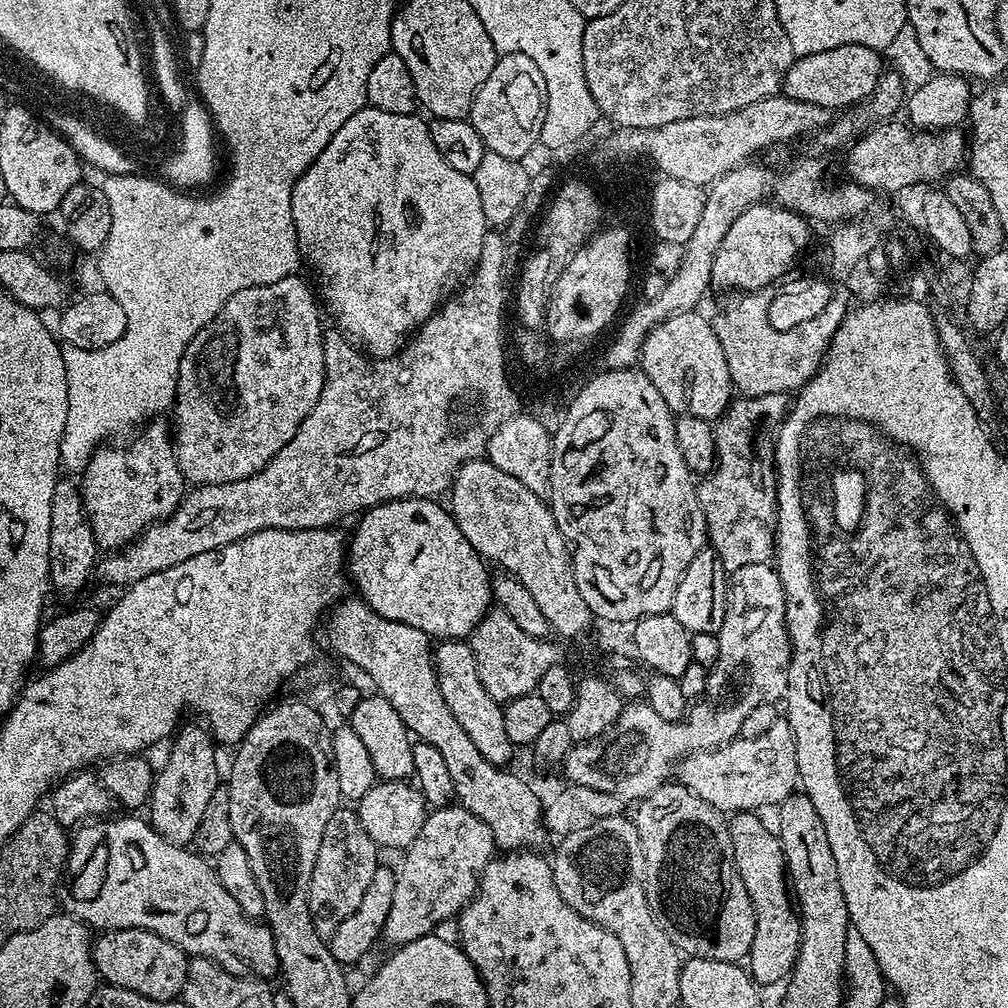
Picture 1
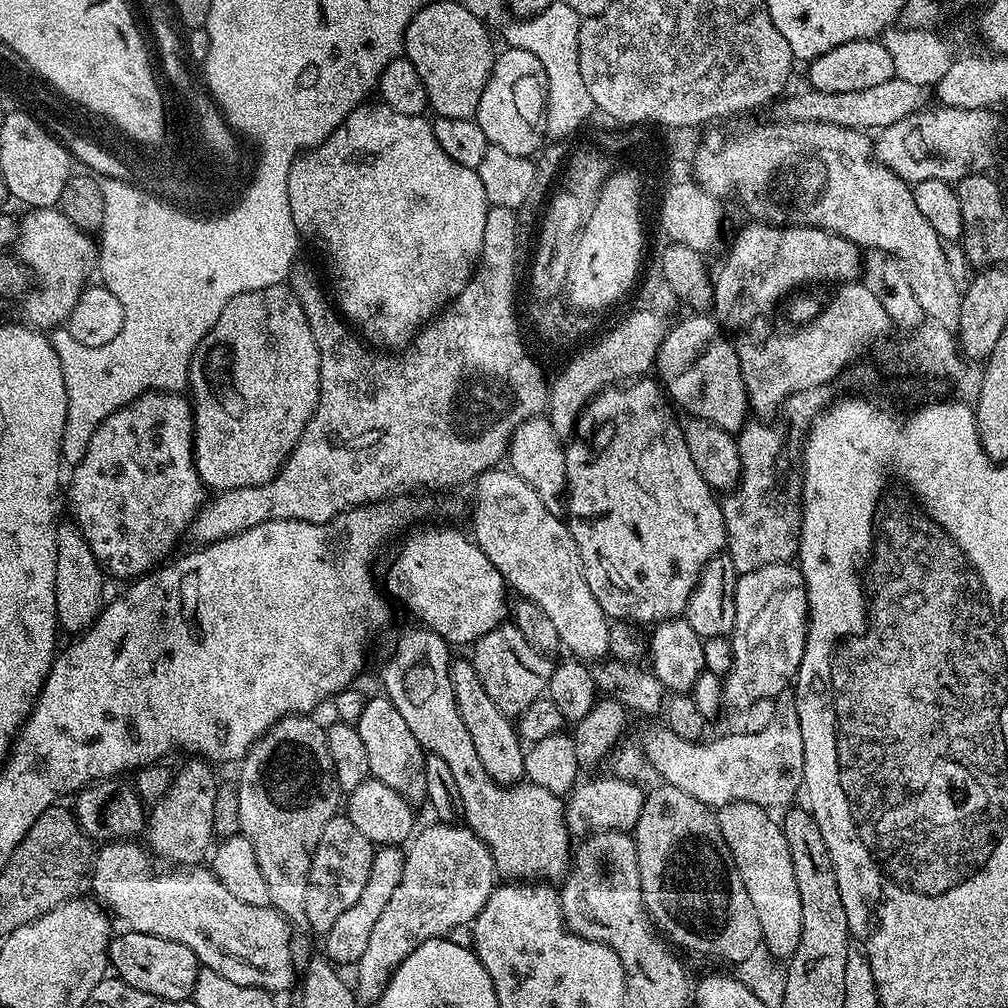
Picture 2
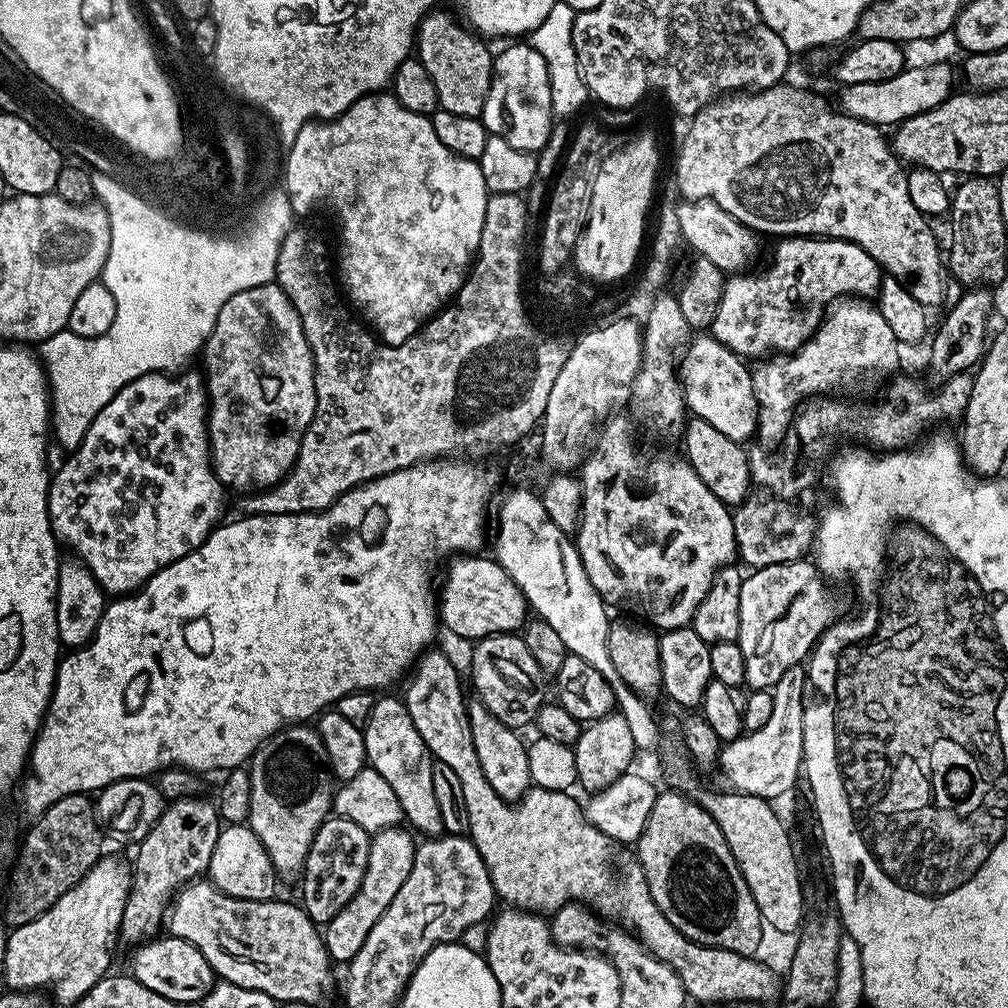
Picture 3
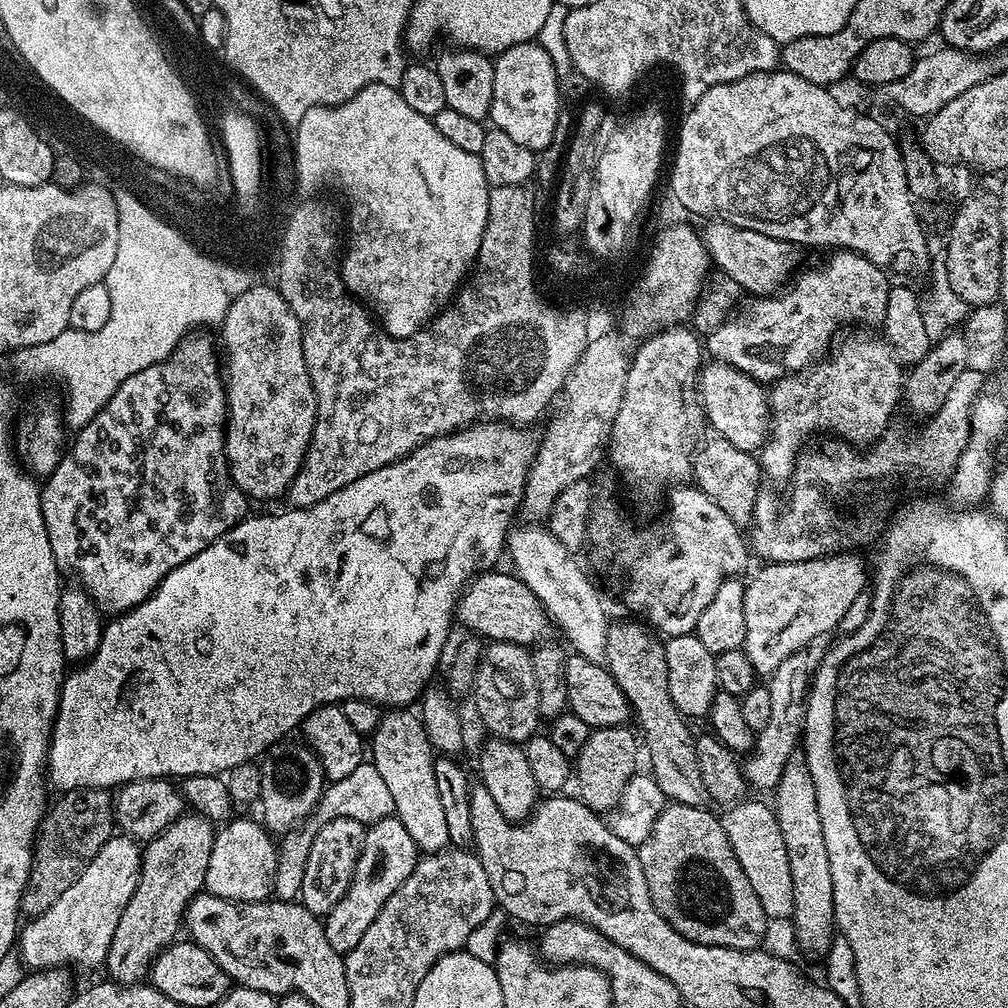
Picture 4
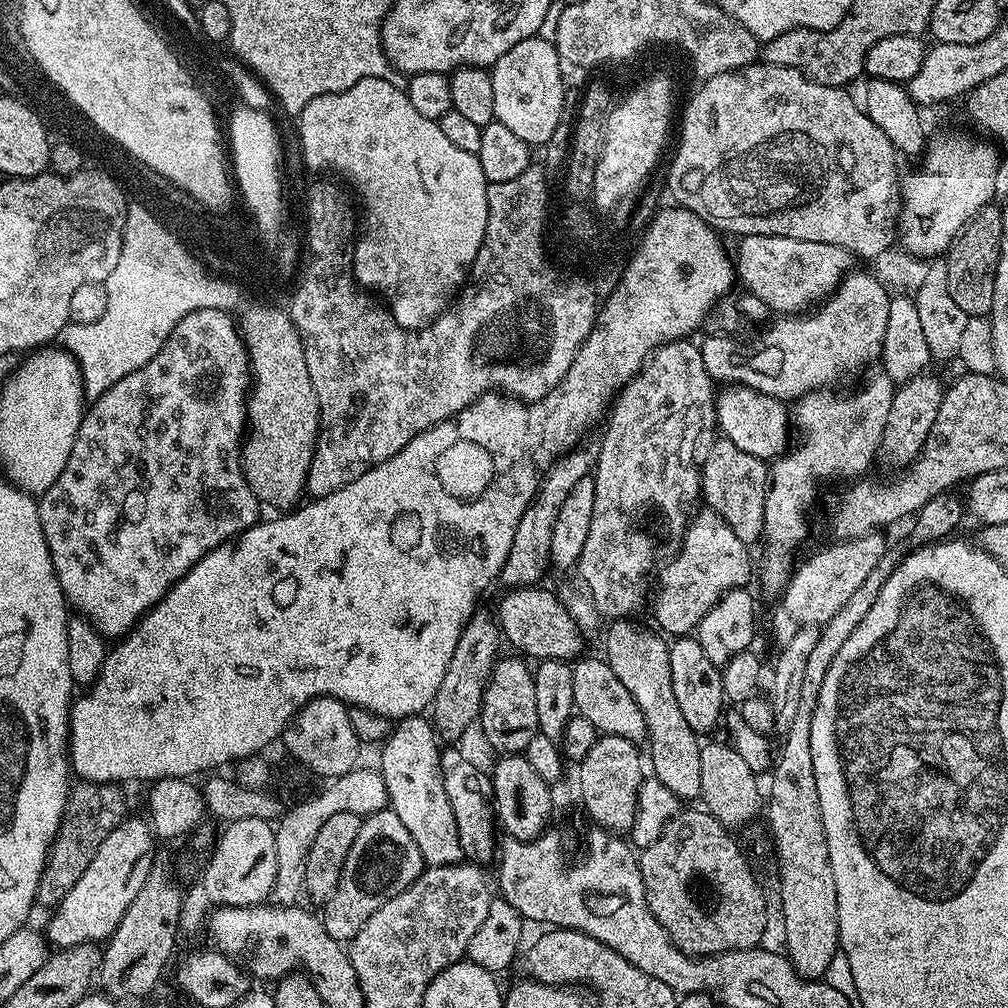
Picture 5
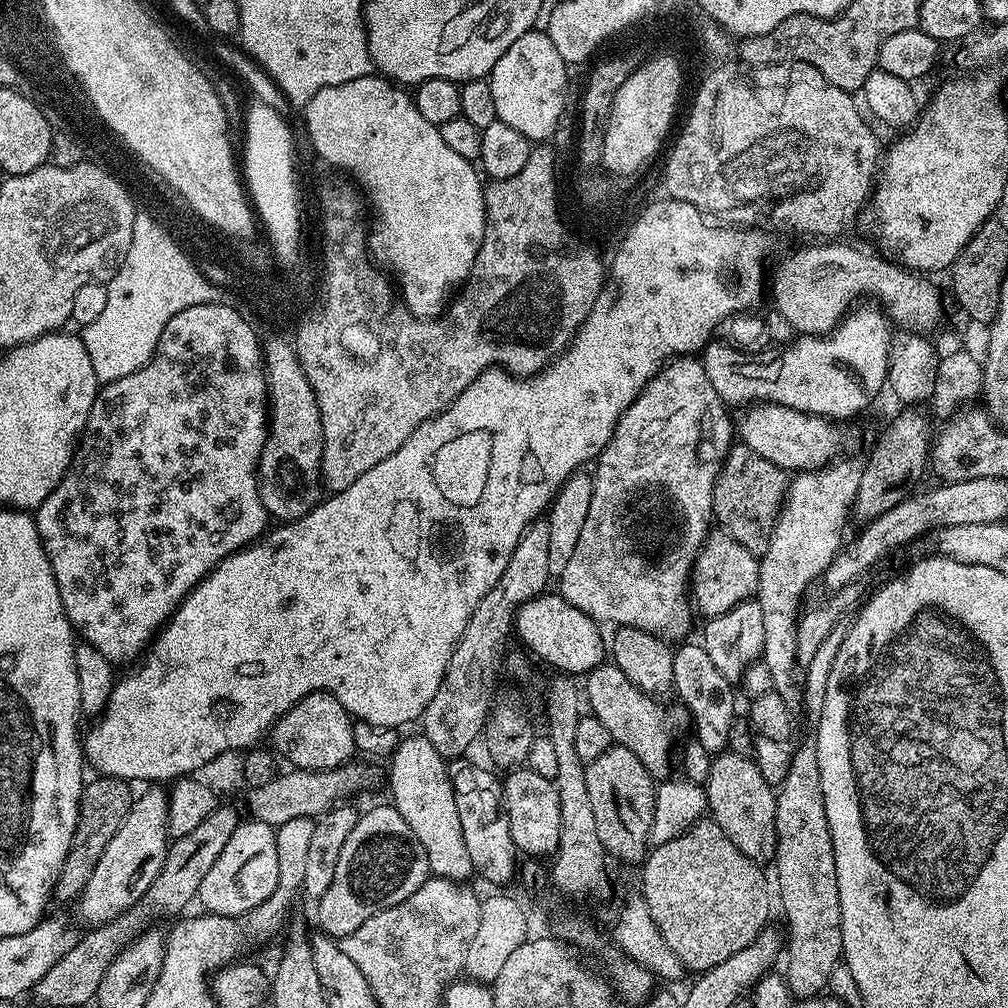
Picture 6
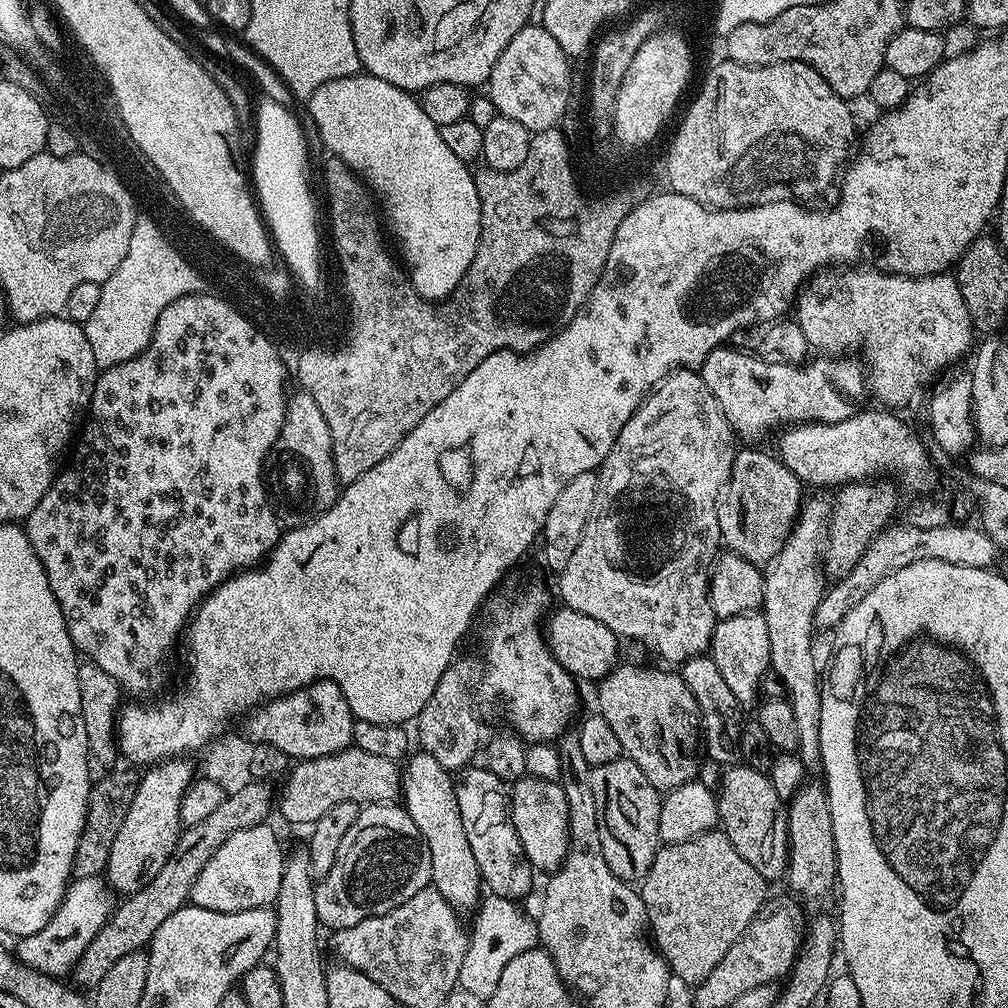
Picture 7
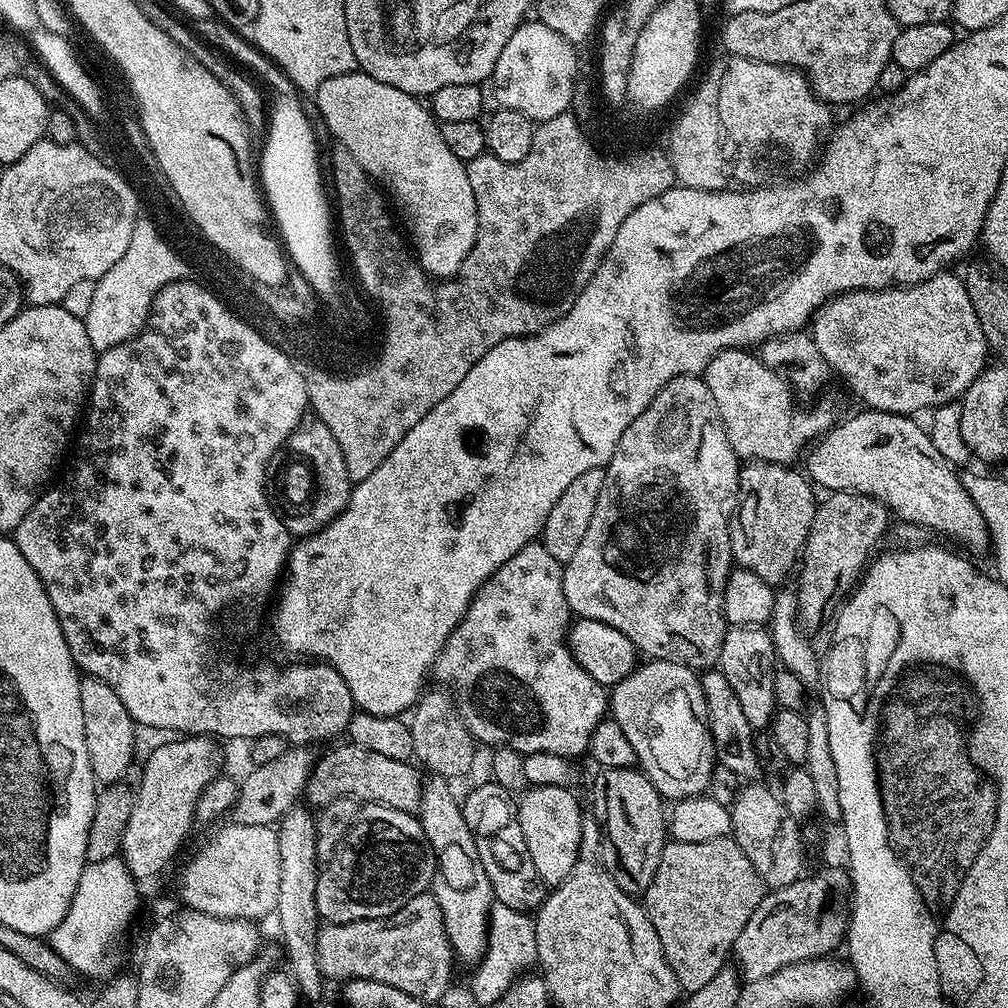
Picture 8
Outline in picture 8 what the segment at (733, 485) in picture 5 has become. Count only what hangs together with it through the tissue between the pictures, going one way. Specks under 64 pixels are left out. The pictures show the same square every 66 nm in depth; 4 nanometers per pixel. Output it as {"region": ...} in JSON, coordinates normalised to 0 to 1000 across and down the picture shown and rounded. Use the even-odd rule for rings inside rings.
{"region":[[[755,456],[739,459],[734,465],[732,481],[734,509],[724,520],[727,557],[767,581],[774,581],[785,567],[787,570],[812,503],[812,492],[806,489],[808,484],[801,471],[788,465]]]}

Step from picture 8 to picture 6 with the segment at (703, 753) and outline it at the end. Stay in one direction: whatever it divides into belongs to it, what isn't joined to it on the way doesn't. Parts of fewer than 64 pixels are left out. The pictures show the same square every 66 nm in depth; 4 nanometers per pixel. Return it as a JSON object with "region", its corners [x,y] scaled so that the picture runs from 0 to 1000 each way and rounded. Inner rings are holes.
{"region":[[[606,657],[594,659],[588,667],[582,668],[577,679],[577,690],[581,695],[582,705],[601,724],[605,724],[608,735],[616,742],[624,744],[633,751],[633,756],[641,760],[648,772],[659,772],[664,769],[663,757],[667,754],[667,718],[659,707],[658,697],[643,690],[613,661]]]}

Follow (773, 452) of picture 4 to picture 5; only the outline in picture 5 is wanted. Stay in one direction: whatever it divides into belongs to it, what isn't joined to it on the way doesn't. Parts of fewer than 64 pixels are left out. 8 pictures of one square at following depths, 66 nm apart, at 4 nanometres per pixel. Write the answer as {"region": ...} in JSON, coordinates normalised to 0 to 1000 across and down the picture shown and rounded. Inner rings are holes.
{"region":[[[878,371],[865,373],[850,389],[836,393],[833,387],[814,387],[795,393],[788,401],[788,421],[794,424],[798,438],[764,460],[764,479],[758,503],[758,531],[762,536],[758,561],[753,561],[752,575],[762,587],[777,588],[786,572],[786,551],[802,532],[802,507],[810,496],[810,487],[820,476],[844,478],[856,473],[870,455],[883,401],[890,382]]]}

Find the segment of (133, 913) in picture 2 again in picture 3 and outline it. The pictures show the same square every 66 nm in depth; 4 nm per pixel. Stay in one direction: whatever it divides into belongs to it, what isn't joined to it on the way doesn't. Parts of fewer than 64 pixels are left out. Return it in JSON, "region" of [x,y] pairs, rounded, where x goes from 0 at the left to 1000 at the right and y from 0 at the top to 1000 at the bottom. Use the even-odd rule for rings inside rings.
{"region":[[[208,875],[184,877],[170,894],[165,921],[170,928],[196,938],[200,950],[208,954],[211,964],[221,975],[268,986],[268,990],[275,994],[291,992],[294,996],[313,996],[329,976],[331,953],[325,949],[318,922],[303,907],[301,900],[278,892],[241,893],[225,889]]]}

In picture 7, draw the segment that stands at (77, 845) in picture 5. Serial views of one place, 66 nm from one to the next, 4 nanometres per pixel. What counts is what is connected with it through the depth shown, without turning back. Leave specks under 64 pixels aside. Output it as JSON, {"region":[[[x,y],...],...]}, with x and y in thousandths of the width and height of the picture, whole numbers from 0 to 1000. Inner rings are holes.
{"region":[[[115,760],[104,765],[107,767],[91,779],[91,786],[87,789],[85,815],[71,856],[71,868],[74,872],[99,869],[106,862],[109,839],[113,839],[113,831],[117,831],[117,823],[121,823],[121,815],[125,815],[125,804],[129,804],[129,796],[133,796],[139,770],[131,767],[134,765],[130,761],[119,761]]]}

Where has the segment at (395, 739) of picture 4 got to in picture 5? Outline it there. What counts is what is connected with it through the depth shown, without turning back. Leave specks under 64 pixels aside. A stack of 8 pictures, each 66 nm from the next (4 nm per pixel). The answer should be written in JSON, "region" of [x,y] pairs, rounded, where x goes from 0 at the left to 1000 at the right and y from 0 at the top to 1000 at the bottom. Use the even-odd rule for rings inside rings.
{"region":[[[418,708],[392,715],[375,745],[375,765],[383,776],[387,804],[395,808],[395,812],[399,812],[399,819],[407,823],[407,831],[411,831],[422,858],[434,861],[457,856],[460,844],[454,835],[454,819],[450,816],[450,806],[446,804],[446,792],[442,792],[442,780],[438,772],[438,738],[428,713]]]}

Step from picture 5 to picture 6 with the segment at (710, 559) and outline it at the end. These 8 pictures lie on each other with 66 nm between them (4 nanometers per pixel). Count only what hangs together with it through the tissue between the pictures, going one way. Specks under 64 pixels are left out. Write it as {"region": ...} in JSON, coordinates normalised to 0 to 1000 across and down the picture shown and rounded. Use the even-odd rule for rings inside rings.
{"region":[[[710,526],[703,531],[694,543],[690,558],[687,562],[685,572],[685,595],[689,606],[705,613],[718,609],[732,597],[749,592],[752,585],[752,565],[754,557],[740,542],[733,540],[727,532],[717,526]]]}

